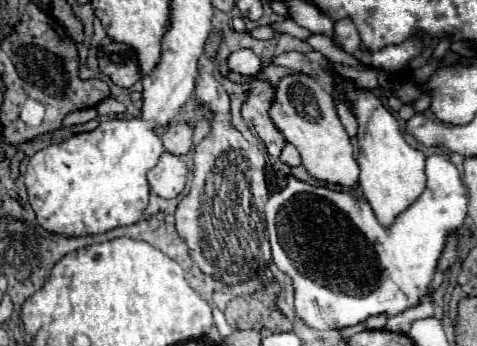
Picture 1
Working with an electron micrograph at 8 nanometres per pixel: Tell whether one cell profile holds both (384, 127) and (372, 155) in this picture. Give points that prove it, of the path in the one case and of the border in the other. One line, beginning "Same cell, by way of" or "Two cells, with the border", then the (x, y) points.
Same cell, by way of (376, 140)

